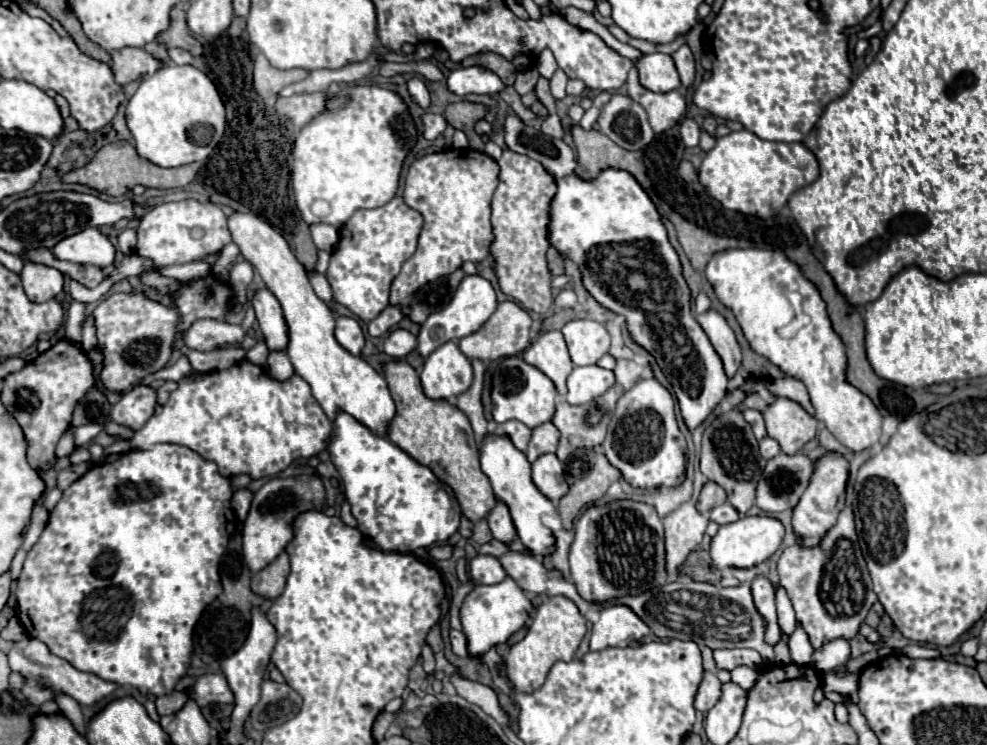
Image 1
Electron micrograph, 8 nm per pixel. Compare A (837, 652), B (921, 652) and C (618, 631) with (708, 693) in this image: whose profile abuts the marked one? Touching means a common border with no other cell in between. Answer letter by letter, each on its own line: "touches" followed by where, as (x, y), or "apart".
A: apart
B: apart
C: apart

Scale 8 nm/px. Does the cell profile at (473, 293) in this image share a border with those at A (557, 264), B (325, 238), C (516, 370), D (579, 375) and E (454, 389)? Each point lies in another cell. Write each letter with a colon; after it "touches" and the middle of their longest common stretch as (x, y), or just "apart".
A: apart
B: apart
C: apart
D: apart
E: touches (439, 346)

